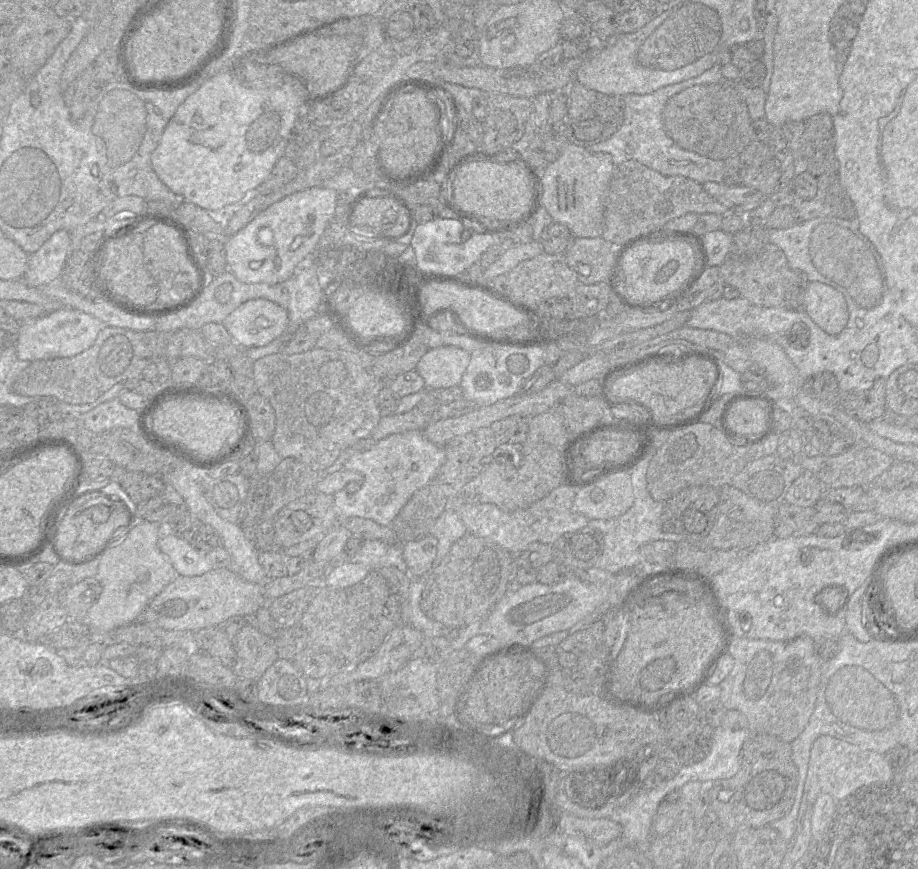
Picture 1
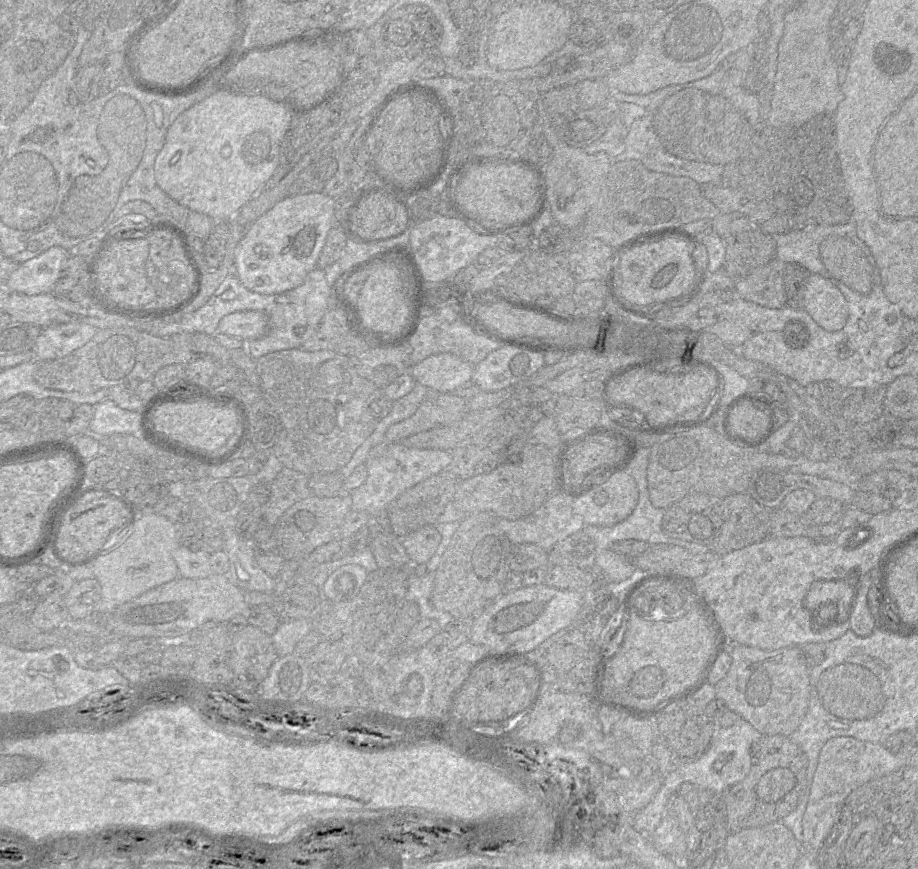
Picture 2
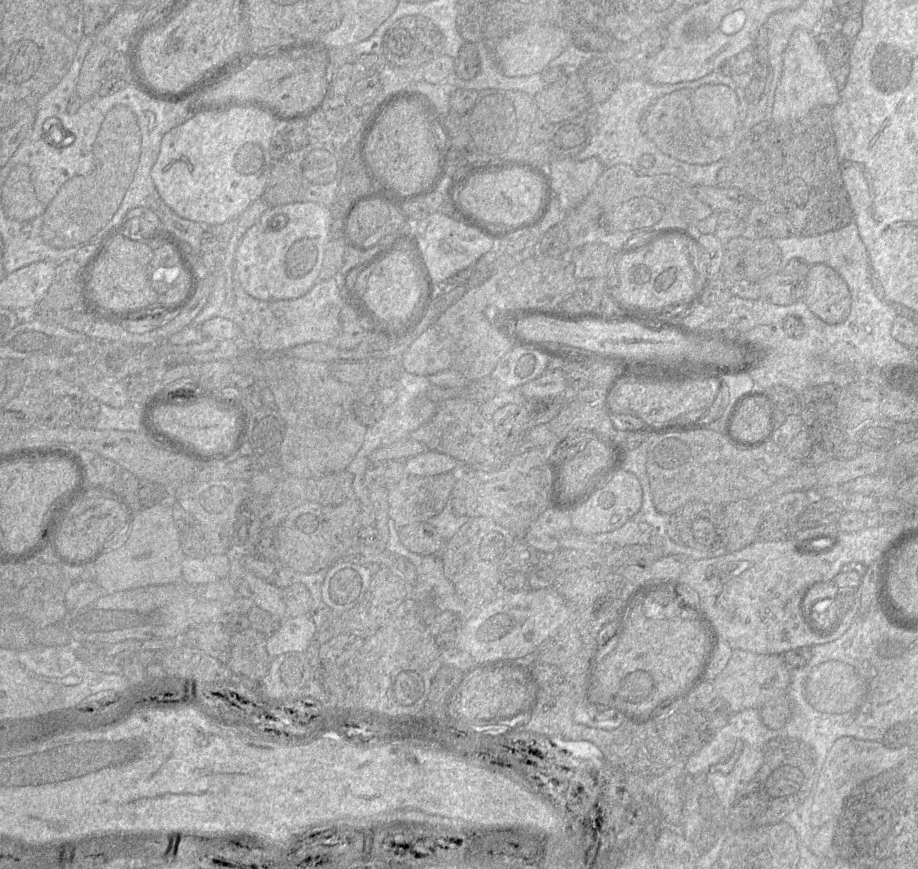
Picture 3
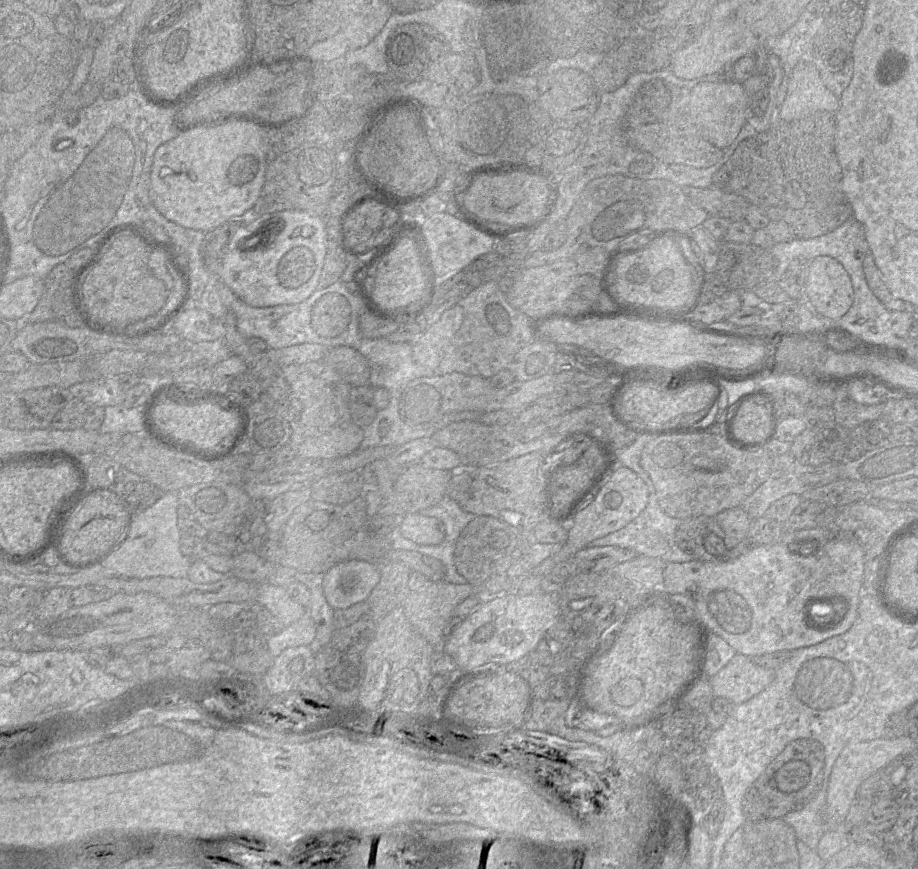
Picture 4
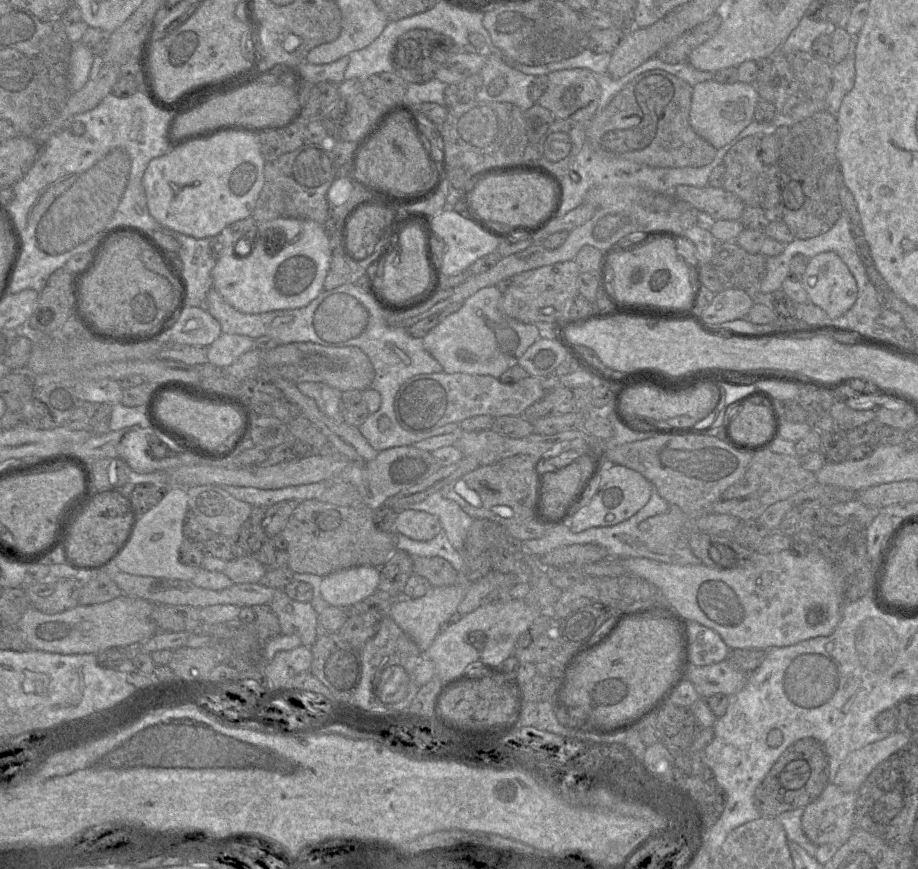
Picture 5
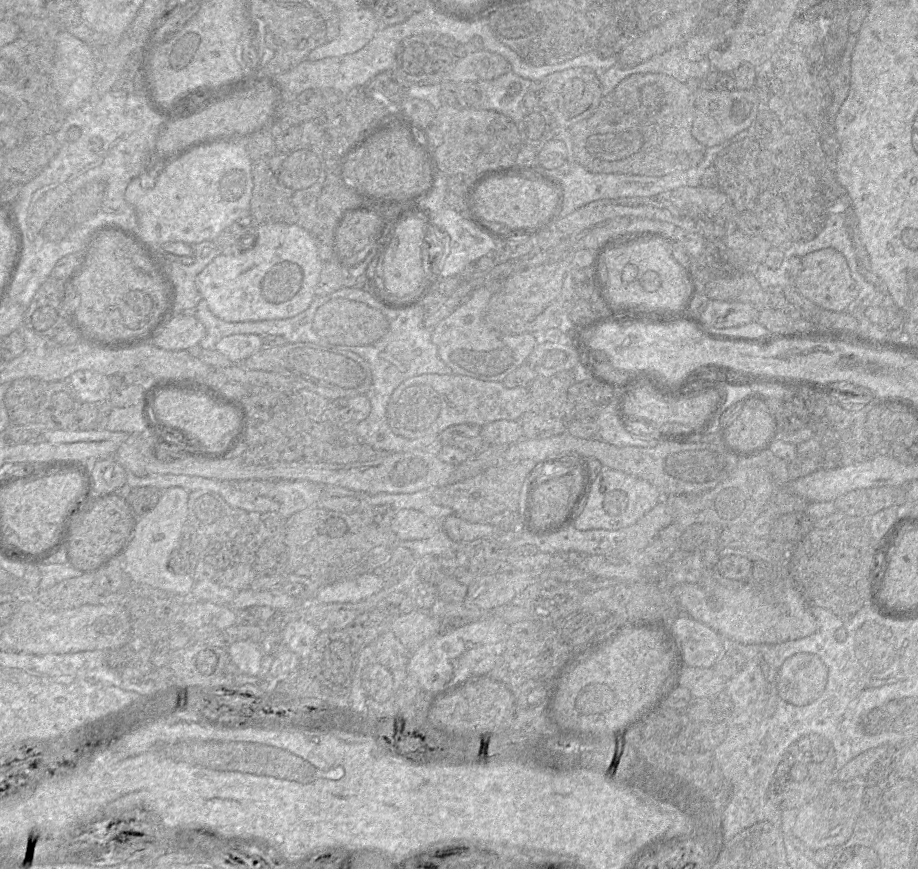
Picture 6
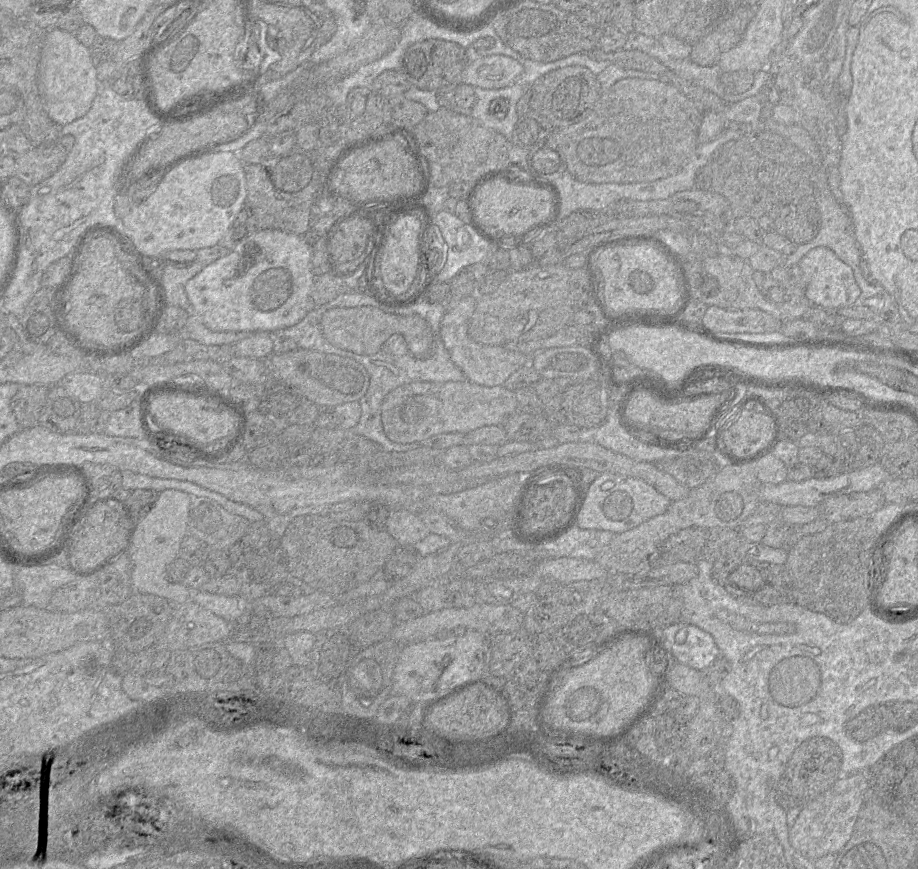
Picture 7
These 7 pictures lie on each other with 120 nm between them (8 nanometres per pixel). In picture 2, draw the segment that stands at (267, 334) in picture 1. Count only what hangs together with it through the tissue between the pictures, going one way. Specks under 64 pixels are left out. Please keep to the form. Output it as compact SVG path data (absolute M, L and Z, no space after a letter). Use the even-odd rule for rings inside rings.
M246 310L224 316L218 324L217 332L240 338L246 342L262 337L267 330L268 318L264 313Z

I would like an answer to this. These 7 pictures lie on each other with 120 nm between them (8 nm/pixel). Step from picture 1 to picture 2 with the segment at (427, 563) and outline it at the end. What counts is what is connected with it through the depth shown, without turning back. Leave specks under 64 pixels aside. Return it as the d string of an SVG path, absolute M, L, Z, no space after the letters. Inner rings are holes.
M424 526L401 538L409 562L421 565L428 562L438 549L441 535L436 526Z

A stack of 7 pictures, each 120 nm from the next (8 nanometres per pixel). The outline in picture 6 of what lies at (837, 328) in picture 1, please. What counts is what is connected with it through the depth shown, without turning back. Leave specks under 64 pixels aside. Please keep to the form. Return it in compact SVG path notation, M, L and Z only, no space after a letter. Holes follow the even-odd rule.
M824 248L802 257L802 269L795 280L800 294L820 309L835 312L850 310L859 294L859 286L851 276L845 257L833 248Z

